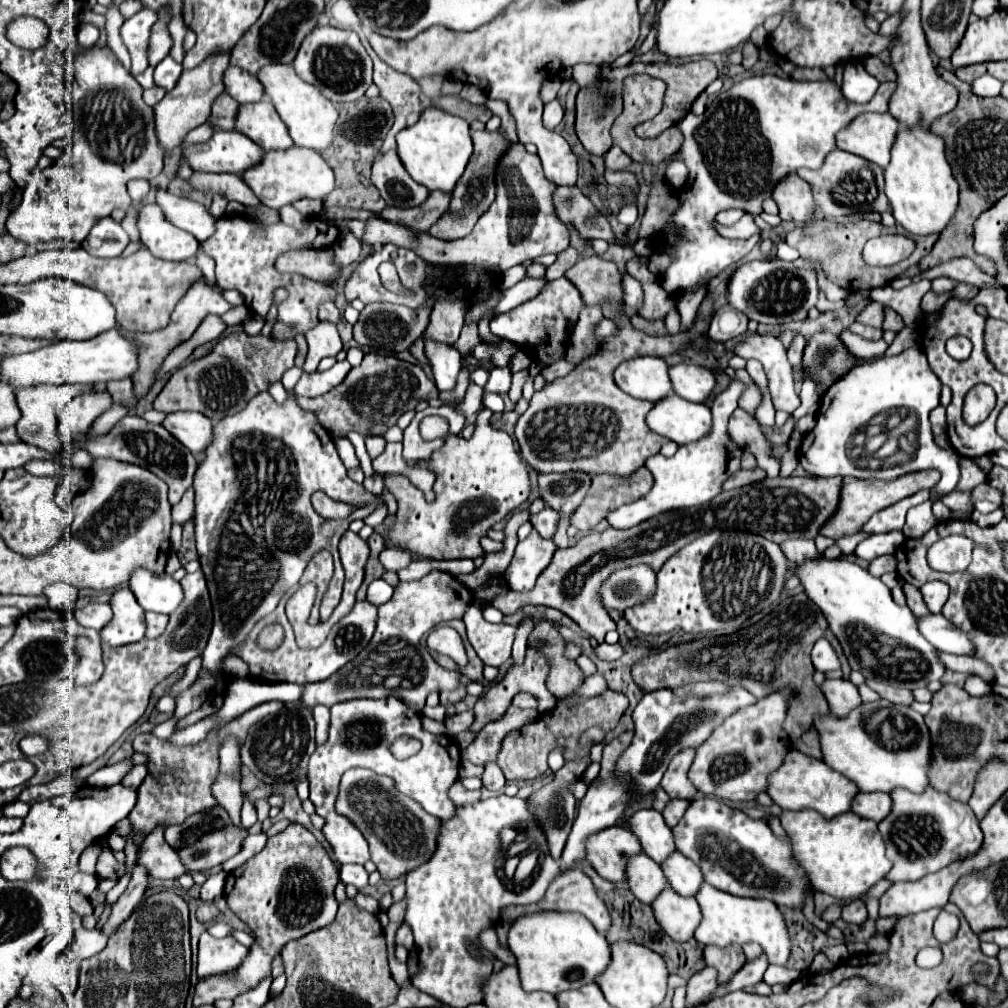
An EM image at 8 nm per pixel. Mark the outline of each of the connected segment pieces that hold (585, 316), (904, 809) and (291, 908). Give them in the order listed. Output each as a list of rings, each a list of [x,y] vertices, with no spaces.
[[[586,306],[582,312],[580,312],[580,318],[578,318],[578,324],[574,328],[574,334],[572,338],[568,340],[568,348],[566,348],[566,360],[578,364],[582,358],[586,358],[594,348],[598,348],[598,340],[594,338],[592,330],[594,330],[594,324],[598,320],[602,320],[602,310],[596,308],[596,306]]]
[[[928,786],[924,792],[914,794],[906,788],[894,788],[892,814],[888,814],[878,830],[886,844],[886,856],[892,860],[892,870],[884,876],[890,882],[916,882],[926,874],[938,872],[944,866],[974,854],[982,844],[982,830],[968,804],[952,800],[946,792]]]
[[[302,824],[286,826],[266,842],[262,852],[230,872],[224,886],[224,898],[228,908],[250,926],[254,942],[244,964],[240,964],[240,970],[232,972],[232,976],[198,980],[194,1006],[214,1004],[220,998],[236,998],[240,992],[248,992],[252,984],[264,980],[264,976],[270,976],[274,956],[280,954],[290,940],[302,938],[334,920],[338,910],[334,886],[338,882],[338,866],[332,862],[326,848]]]

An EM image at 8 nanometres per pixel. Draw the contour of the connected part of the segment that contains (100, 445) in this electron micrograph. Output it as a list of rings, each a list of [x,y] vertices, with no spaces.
[[[124,416],[108,434],[92,440],[86,444],[86,450],[94,458],[116,458],[122,462],[146,466],[152,474],[156,474],[160,480],[164,480],[170,488],[170,504],[178,504],[184,492],[192,486],[192,476],[198,468],[194,456],[188,448],[184,448],[168,430],[164,430],[160,424],[148,424],[140,416]]]

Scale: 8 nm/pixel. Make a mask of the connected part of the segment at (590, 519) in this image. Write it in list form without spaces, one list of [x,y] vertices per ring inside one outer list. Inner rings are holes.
[[[646,466],[638,468],[630,478],[596,474],[592,476],[592,486],[588,490],[588,496],[570,516],[570,524],[576,526],[580,532],[588,532],[600,520],[604,520],[606,512],[638,500],[650,488],[652,488],[652,474],[648,472]]]

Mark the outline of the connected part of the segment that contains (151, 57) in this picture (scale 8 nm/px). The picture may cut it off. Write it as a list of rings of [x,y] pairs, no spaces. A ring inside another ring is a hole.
[[[158,16],[152,36],[150,36],[150,46],[148,46],[148,62],[150,66],[160,64],[172,48],[172,36],[168,32],[168,24],[164,24],[164,16]]]

